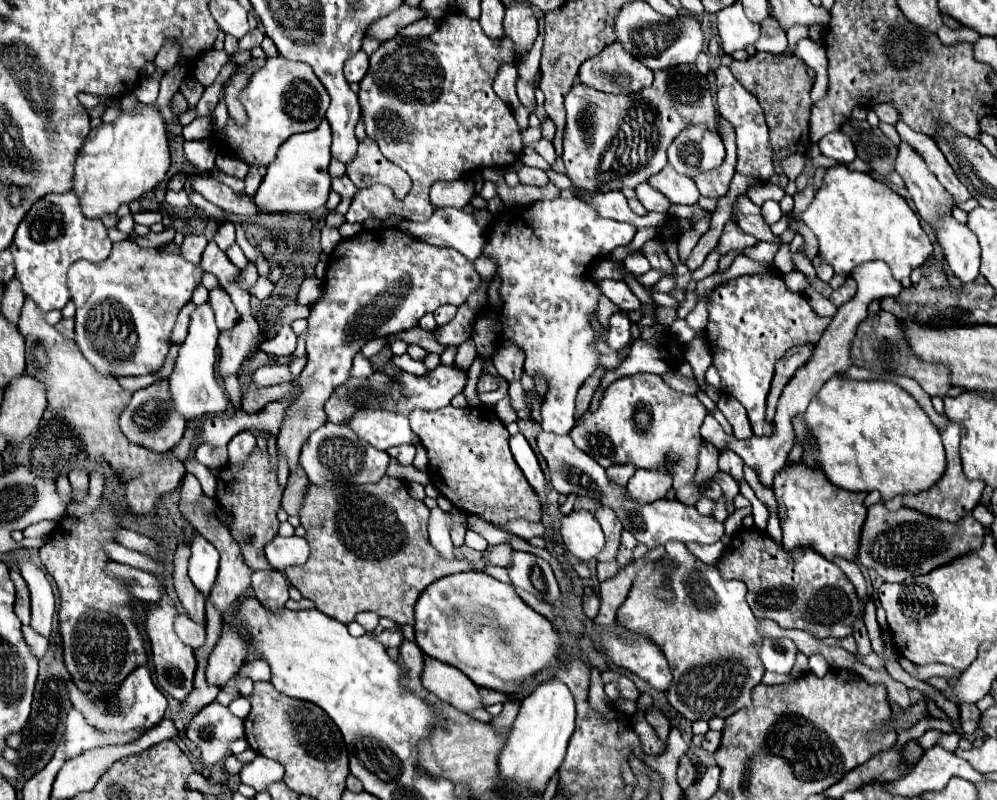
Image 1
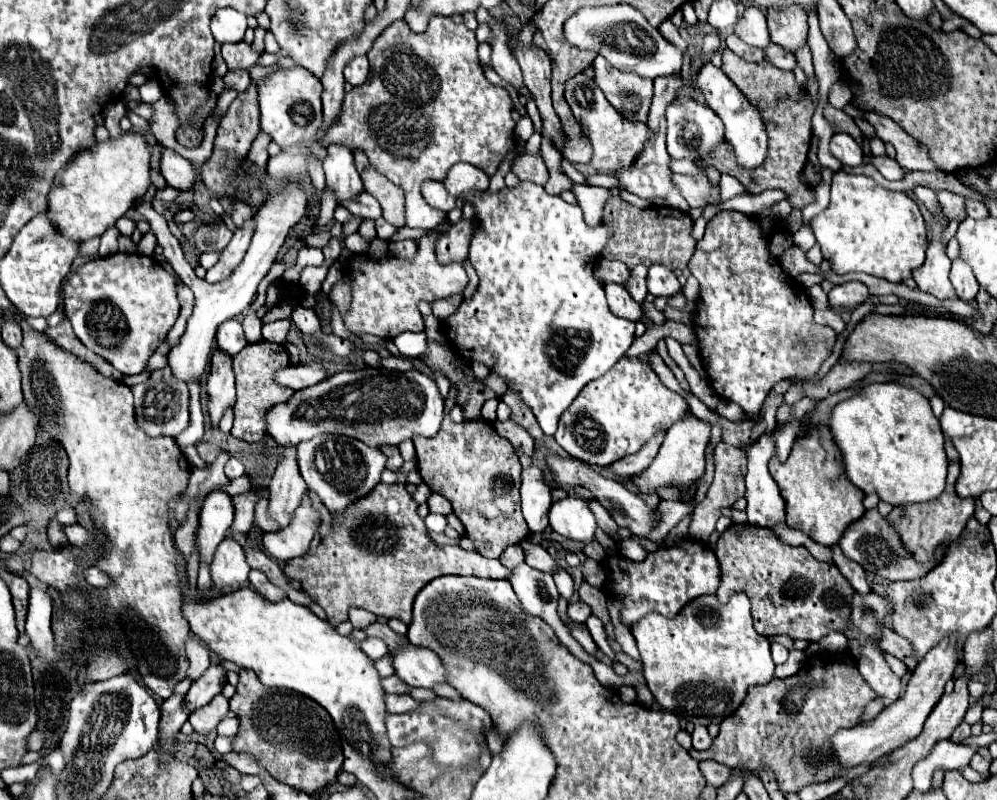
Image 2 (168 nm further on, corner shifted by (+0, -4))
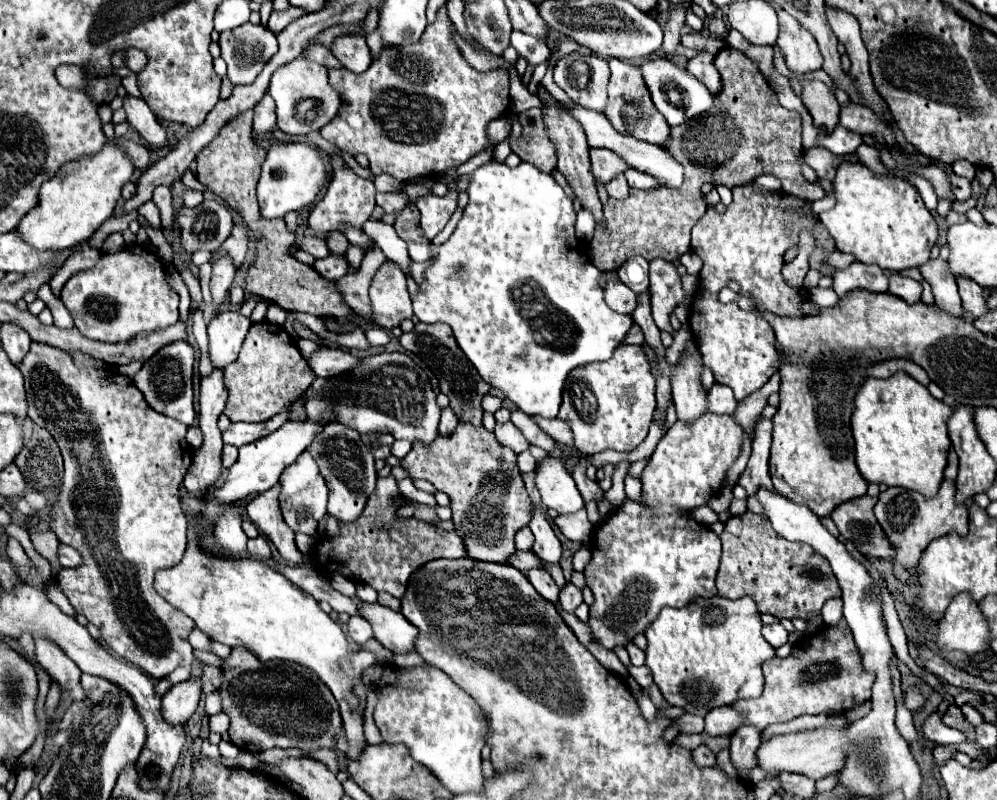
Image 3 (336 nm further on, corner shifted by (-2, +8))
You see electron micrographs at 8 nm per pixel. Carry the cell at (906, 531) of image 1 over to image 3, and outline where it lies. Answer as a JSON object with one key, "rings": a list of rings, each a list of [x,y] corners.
{"rings":[[[872,496],[848,500],[840,504],[830,518],[836,522],[840,534],[850,540],[866,558],[892,560],[896,556],[896,548],[892,548],[890,540],[884,536],[884,530],[874,518],[872,508],[876,500],[878,498]]]}

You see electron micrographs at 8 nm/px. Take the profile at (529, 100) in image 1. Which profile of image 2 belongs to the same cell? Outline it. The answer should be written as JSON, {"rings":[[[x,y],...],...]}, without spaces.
{"rings":[[[478,10],[476,12],[476,20],[478,24],[488,24],[492,30],[492,40],[490,40],[490,48],[492,48],[492,56],[490,56],[490,64],[496,70],[498,76],[502,76],[504,80],[508,80],[516,90],[524,84],[522,82],[522,72],[518,62],[514,60],[510,48],[508,48],[508,34],[506,34],[506,24],[502,20],[492,18],[486,10]]]}

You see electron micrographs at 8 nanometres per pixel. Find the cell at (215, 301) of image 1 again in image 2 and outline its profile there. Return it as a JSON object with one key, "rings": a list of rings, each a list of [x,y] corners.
{"rings":[[[228,320],[218,326],[216,332],[216,346],[218,350],[226,352],[228,356],[236,356],[246,346],[246,336],[242,330],[242,324],[238,320]]]}

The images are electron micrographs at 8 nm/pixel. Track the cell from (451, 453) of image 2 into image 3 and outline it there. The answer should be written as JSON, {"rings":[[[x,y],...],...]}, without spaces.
{"rings":[[[458,424],[456,430],[448,436],[438,434],[432,444],[422,444],[420,440],[412,444],[412,450],[402,458],[402,468],[408,470],[408,474],[416,478],[424,478],[432,482],[440,492],[450,496],[450,508],[452,508],[452,520],[456,524],[456,534],[462,536],[468,556],[474,560],[488,560],[488,562],[504,562],[514,548],[514,534],[528,526],[532,518],[532,502],[524,488],[516,452],[512,448],[504,448],[498,444],[494,432],[486,430],[484,426],[476,428],[474,424]]]}

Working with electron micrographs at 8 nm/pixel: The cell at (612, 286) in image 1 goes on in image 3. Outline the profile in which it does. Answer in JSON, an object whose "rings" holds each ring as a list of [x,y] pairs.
{"rings":[[[610,278],[606,284],[606,304],[622,314],[632,314],[636,308],[636,294],[620,280],[620,278]]]}

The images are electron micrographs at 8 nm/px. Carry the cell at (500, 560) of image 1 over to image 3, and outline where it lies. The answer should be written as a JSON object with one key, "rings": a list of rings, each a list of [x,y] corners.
{"rings":[[[522,528],[518,534],[516,534],[516,548],[518,550],[530,550],[534,544],[534,536],[530,532],[530,528]]]}

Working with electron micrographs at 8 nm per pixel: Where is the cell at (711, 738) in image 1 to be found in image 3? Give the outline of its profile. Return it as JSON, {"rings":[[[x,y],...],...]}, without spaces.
{"rings":[[[684,714],[682,718],[676,718],[674,722],[680,726],[680,732],[686,732],[686,734],[700,734],[700,732],[704,732],[704,718],[700,718],[700,716]]]}

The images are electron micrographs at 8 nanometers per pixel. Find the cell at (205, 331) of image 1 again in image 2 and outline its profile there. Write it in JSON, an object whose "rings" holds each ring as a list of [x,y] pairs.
{"rings":[[[290,182],[286,186],[282,186],[280,190],[274,190],[274,194],[264,202],[264,206],[256,212],[256,226],[254,226],[254,236],[252,236],[252,242],[250,242],[250,248],[246,252],[246,256],[242,258],[242,262],[234,268],[232,276],[226,278],[224,282],[218,282],[218,284],[208,284],[206,280],[200,280],[196,278],[192,266],[186,262],[184,254],[182,254],[182,248],[180,248],[180,242],[176,240],[176,236],[170,232],[168,228],[168,222],[162,214],[158,214],[154,208],[152,208],[152,198],[140,198],[136,210],[144,216],[144,220],[150,224],[150,232],[158,238],[158,244],[164,248],[164,256],[166,260],[172,264],[172,268],[176,270],[176,274],[180,276],[180,280],[194,292],[196,296],[196,306],[194,306],[194,312],[186,324],[186,332],[180,340],[180,344],[170,350],[168,354],[168,364],[170,368],[174,368],[174,376],[180,376],[180,380],[188,382],[190,378],[200,378],[202,372],[206,370],[206,364],[208,364],[208,354],[214,346],[214,334],[216,334],[216,328],[224,322],[224,320],[230,320],[238,314],[242,314],[254,300],[256,296],[256,288],[260,284],[260,280],[268,274],[270,266],[276,262],[276,256],[278,256],[278,250],[282,248],[284,240],[286,240],[286,234],[290,232],[290,228],[304,216],[306,212],[306,200],[308,200],[308,194],[304,190],[302,184],[298,182]]]}

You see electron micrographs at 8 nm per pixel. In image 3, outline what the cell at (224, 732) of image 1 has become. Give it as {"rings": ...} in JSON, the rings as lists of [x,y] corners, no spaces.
{"rings":[[[204,666],[202,680],[204,680],[204,694],[218,692],[220,684],[222,684],[222,670],[216,666]]]}

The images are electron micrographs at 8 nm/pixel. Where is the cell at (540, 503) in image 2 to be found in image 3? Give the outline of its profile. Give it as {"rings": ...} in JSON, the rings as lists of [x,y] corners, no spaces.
{"rings":[[[534,506],[534,516],[532,516],[528,526],[536,538],[532,552],[536,556],[540,556],[544,562],[558,562],[562,556],[562,546],[560,546],[560,540],[556,538],[554,530],[552,530],[548,518],[544,516],[542,508]]]}

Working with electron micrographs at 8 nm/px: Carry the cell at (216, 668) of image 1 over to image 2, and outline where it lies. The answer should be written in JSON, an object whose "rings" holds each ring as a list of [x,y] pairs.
{"rings":[[[212,664],[198,680],[192,682],[188,694],[184,696],[186,712],[194,712],[194,710],[206,706],[216,694],[222,692],[224,682],[226,682],[224,668],[218,664]]]}

